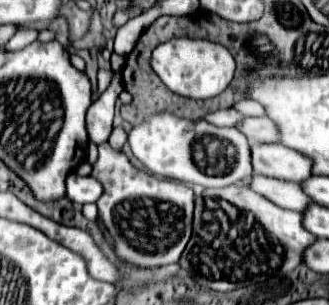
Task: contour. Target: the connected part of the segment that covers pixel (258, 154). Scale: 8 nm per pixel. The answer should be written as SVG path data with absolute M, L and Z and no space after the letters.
M258 143L250 145L254 173L276 177L284 181L300 183L310 177L312 161L302 153L284 147L282 143Z

